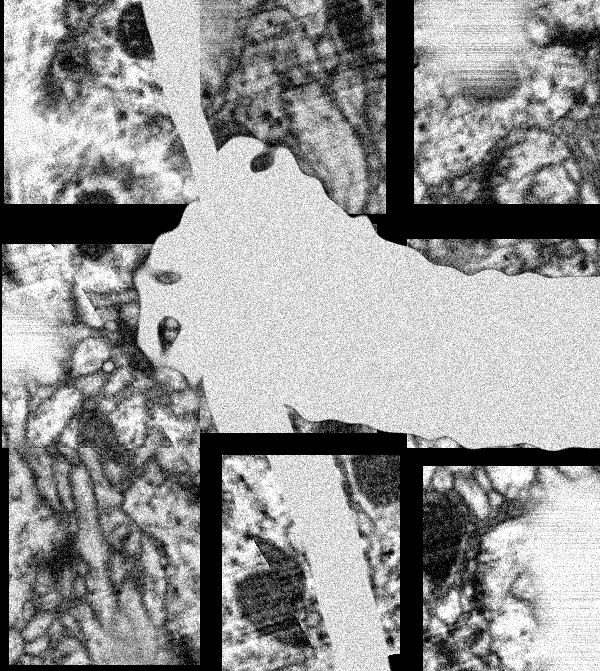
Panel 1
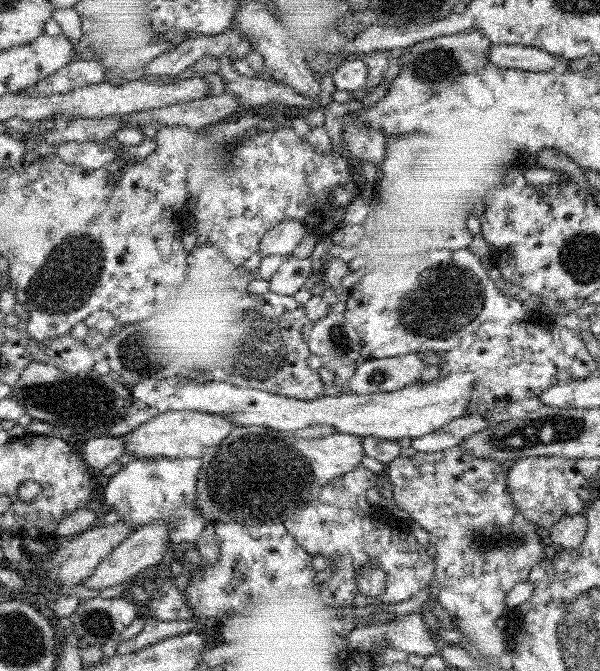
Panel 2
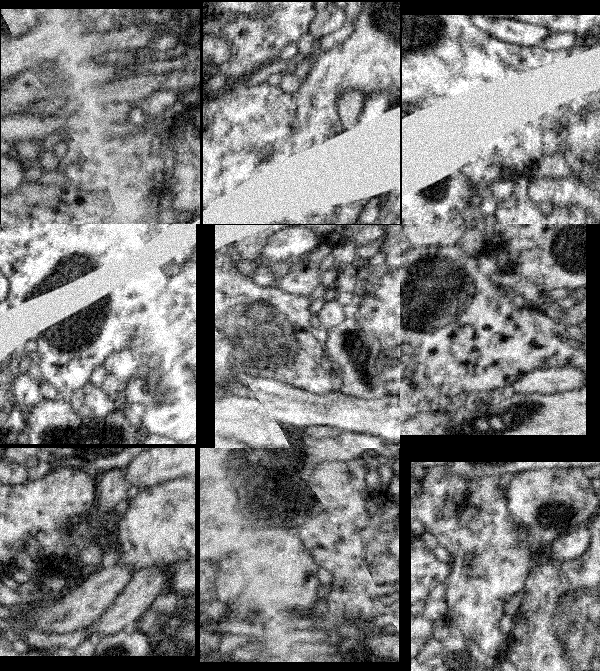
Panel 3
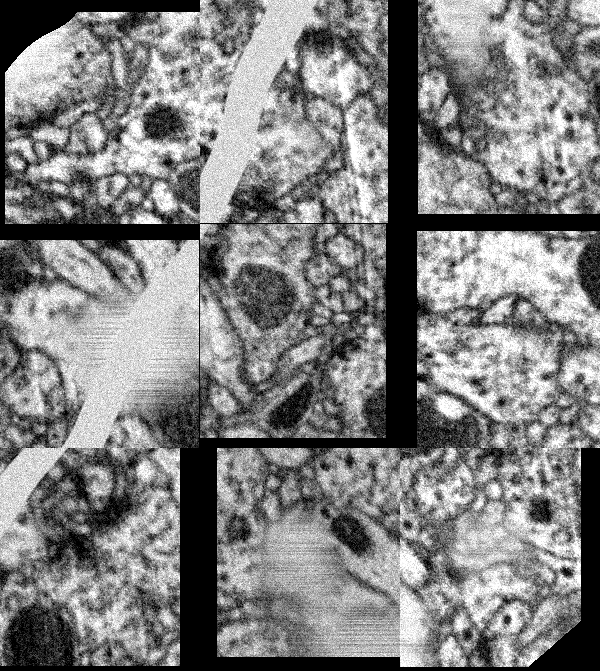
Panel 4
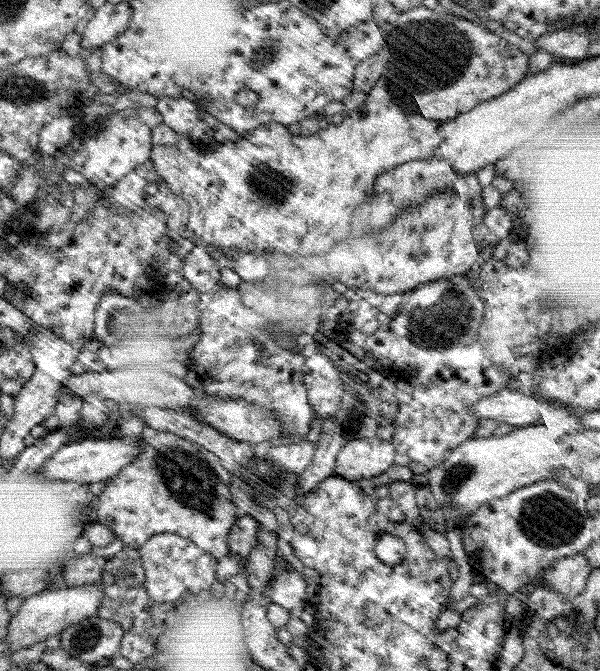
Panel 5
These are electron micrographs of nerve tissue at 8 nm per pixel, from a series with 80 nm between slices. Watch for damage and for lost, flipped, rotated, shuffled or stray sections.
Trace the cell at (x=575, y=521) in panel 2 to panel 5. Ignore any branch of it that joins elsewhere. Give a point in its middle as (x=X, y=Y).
(x=569, y=576)

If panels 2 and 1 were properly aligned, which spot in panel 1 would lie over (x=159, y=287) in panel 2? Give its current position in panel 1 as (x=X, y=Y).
(x=260, y=483)

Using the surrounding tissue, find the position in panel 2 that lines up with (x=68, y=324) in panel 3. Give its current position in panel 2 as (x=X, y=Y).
(x=52, y=291)

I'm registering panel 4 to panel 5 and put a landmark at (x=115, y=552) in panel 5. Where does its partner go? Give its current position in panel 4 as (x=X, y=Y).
(x=6, y=328)

